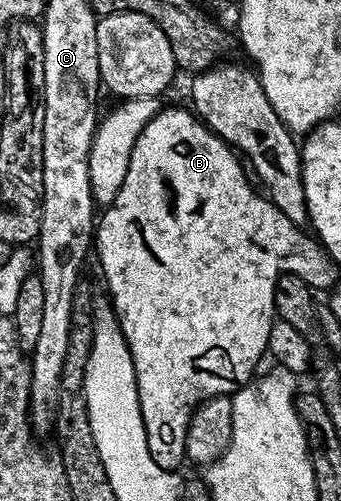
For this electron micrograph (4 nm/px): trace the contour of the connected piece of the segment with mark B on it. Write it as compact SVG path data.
M159 108L158 113L140 131L136 139L136 147L132 147L132 159L128 159L128 175L120 187L114 201L109 202L110 209L101 210L100 220L96 225L96 257L102 264L102 273L106 276L106 285L110 288L109 300L112 302L114 316L118 319L118 326L130 358L134 364L136 387L138 388L138 402L142 412L144 431L148 439L148 451L152 455L155 465L171 471L177 470L178 464L186 461L186 436L190 426L190 416L195 408L203 401L212 397L233 395L243 389L248 382L254 380L259 372L258 360L267 356L270 348L270 328L274 325L274 292L278 278L283 276L282 265L294 265L298 257L294 252L298 249L298 236L304 233L303 226L292 223L284 211L280 211L270 198L261 192L254 193L250 186L251 178L240 160L239 154L231 149L226 142L221 141L213 133L206 122L199 119L189 108L166 109Z

